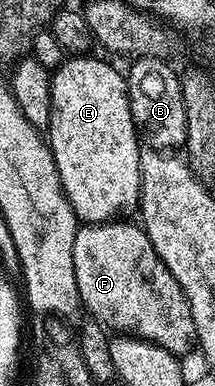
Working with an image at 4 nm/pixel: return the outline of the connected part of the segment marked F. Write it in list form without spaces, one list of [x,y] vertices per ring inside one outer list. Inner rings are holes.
[[[122,221],[78,226],[73,260],[82,308],[113,333],[146,339],[178,357],[185,357],[195,343],[193,318],[187,297],[163,265],[144,227]]]

